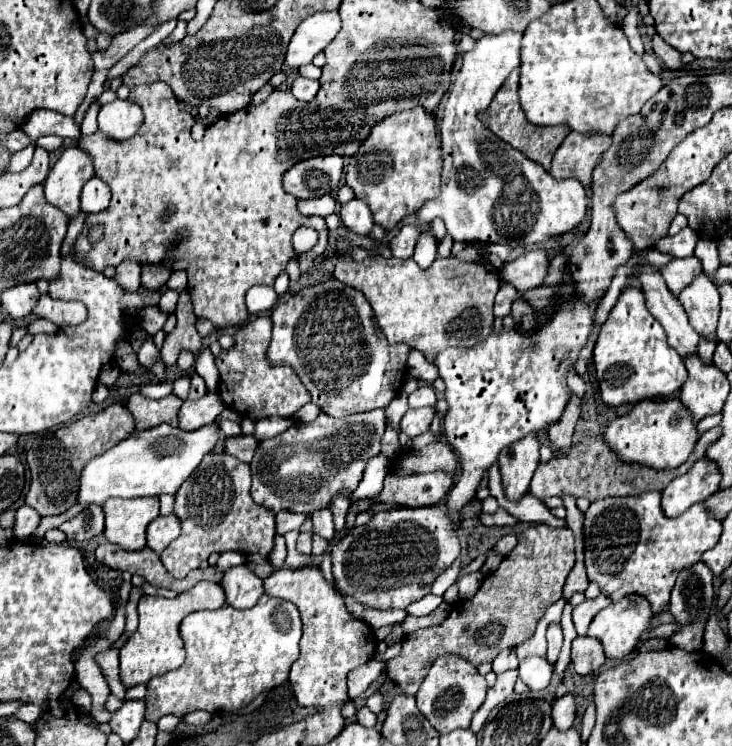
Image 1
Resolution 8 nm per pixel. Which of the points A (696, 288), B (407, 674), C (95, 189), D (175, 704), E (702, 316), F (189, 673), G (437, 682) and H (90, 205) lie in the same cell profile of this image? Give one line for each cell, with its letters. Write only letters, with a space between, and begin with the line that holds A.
A E
B
C H
D F
G

